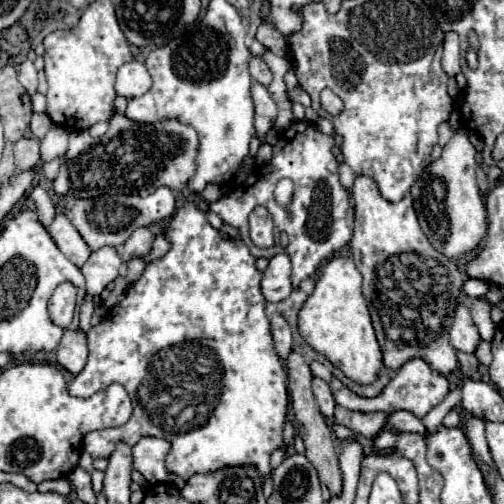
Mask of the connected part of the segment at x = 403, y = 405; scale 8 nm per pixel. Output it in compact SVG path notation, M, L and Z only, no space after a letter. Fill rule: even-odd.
M413 357L409 359L399 371L397 375L385 385L385 389L375 395L375 397L359 397L357 393L353 393L351 389L347 389L337 377L333 377L331 381L331 391L333 391L333 397L335 401L345 407L345 409L351 409L351 411L363 411L363 413L371 413L371 411L383 411L383 413L391 413L391 411L399 411L399 409L405 409L405 411L411 411L415 417L425 417L435 405L439 405L447 393L449 393L449 381L447 377L443 377L441 373L437 373L435 369L431 369L427 365L427 361L419 359L419 357Z

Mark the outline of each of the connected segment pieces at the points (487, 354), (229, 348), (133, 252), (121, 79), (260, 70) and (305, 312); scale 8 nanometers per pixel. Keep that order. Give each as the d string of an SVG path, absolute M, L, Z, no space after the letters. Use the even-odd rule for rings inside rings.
M481 341L481 343L477 345L475 355L477 355L477 359L479 359L479 363L481 363L481 365L489 367L489 363L491 363L491 343Z
M187 201L181 207L175 209L169 225L165 227L163 233L169 241L171 241L171 249L151 261L143 275L127 289L123 301L119 301L111 311L109 311L109 323L99 323L97 327L91 327L91 331L87 333L89 339L89 361L83 367L83 371L79 375L75 375L75 379L69 383L69 393L73 397L91 397L95 393L99 393L101 389L109 387L111 383L119 383L125 387L125 391L131 397L133 403L133 415L131 419L121 425L121 427L113 427L113 429L103 429L103 431L91 431L85 435L83 439L83 449L89 451L93 457L109 457L115 443L117 441L125 441L129 445L135 445L141 437L149 435L149 437L163 437L171 443L171 451L167 455L167 469L169 473L175 473L179 477L183 477L185 481L193 475L193 473L207 473L207 471L215 471L227 465L255 465L257 471L263 475L271 473L269 467L269 459L271 453L283 445L283 423L285 423L285 415L287 415L287 373L283 369L281 357L277 355L275 347L273 347L273 339L271 339L271 331L269 331L269 319L265 315L265 297L261 295L261 277L263 273L257 271L255 267L255 257L249 253L249 247L241 241L241 239L223 239L219 235L217 229L213 229L207 221L205 221L205 213L193 203ZM213 301L217 301L217 305L233 305L233 313L237 313L237 317L245 317L245 325L241 325L241 329L233 329L233 333L223 333L221 337L209 337L209 317L205 317L205 313L201 313L201 309L209 309L209 305L213 305Z
M141 227L141 229L135 229L129 237L129 241L125 241L125 245L121 245L121 259L123 261L129 261L133 257L143 257L147 255L147 251L151 249L151 243L153 243L153 235L149 231L149 227Z
M131 61L125 63L119 73L117 73L117 83L115 83L115 91L127 99L139 97L143 93L147 93L151 87L151 77L145 69L143 63L139 61Z
M251 57L251 59L249 59L249 73L251 73L251 77L253 77L255 81L259 81L259 83L265 85L265 87L271 83L271 77L273 77L269 65L267 65L261 57Z
M331 257L317 275L315 289L299 311L299 333L333 365L357 383L373 383L381 369L381 349L375 339L369 309L361 293L361 273L351 257Z

